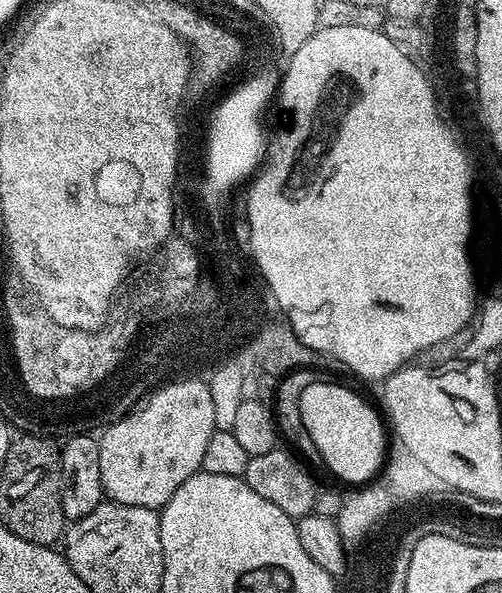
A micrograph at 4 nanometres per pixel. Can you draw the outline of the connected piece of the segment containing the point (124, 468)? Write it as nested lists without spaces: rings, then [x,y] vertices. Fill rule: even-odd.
[[[177,378],[168,381],[148,400],[111,422],[109,438],[100,443],[98,469],[102,469],[102,489],[111,502],[122,505],[138,505],[162,509],[178,493],[178,489],[190,477],[194,477],[202,465],[202,456],[210,437],[217,431],[214,421],[214,397],[210,397],[207,382],[200,379]]]

